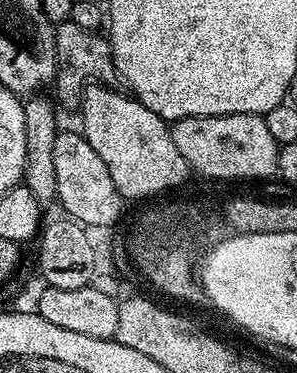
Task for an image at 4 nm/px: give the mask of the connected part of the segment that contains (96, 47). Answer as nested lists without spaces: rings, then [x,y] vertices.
[[[70,21],[58,24],[55,31],[55,51],[53,47],[53,58],[55,61],[55,78],[53,88],[58,106],[78,108],[83,101],[83,92],[98,81],[108,89],[120,86],[121,80],[119,70],[115,67],[113,53],[111,52],[111,41],[106,34],[99,35],[98,30],[86,31],[81,25]]]

